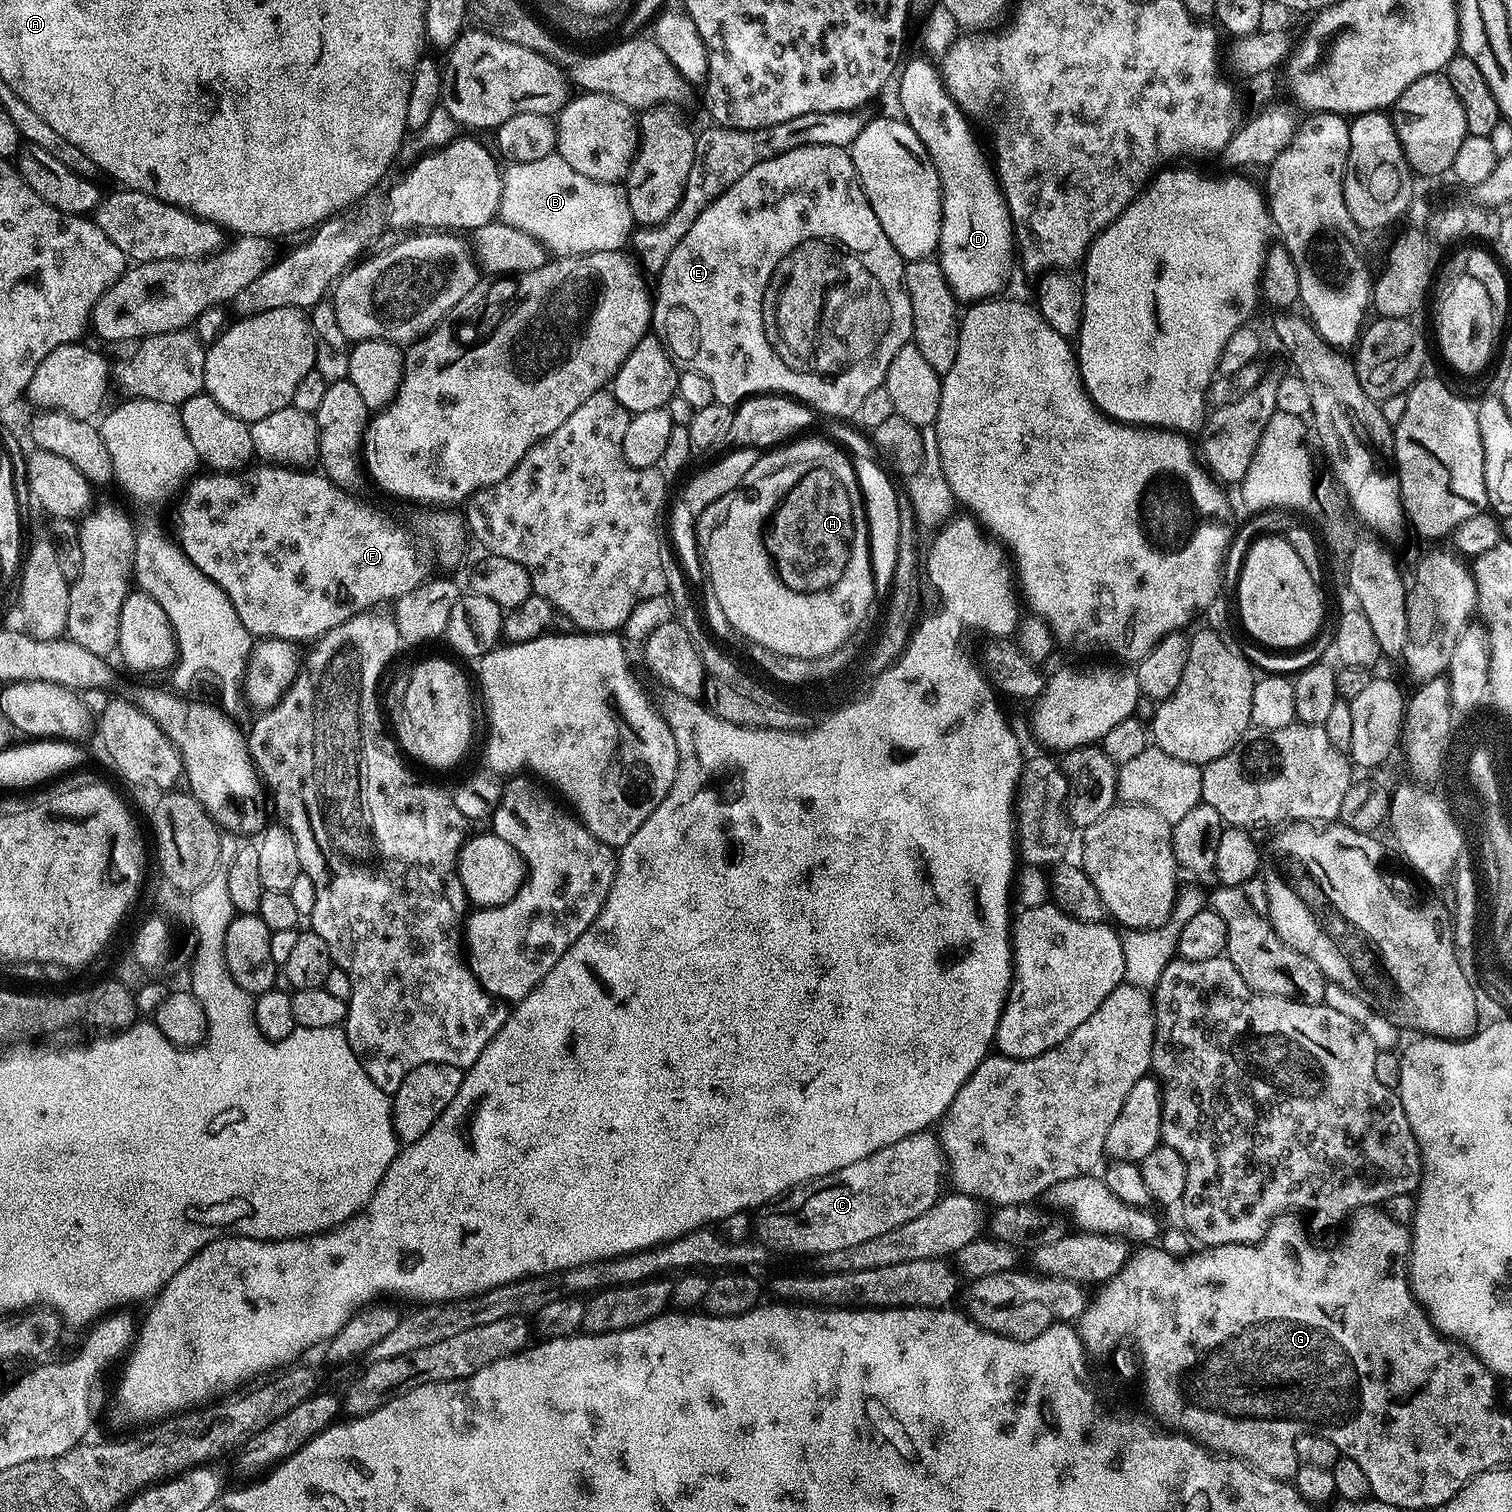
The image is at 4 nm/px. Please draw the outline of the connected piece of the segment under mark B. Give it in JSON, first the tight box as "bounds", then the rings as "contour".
{"bounds":[499,154,634,257],"contour":[[[558,154],[538,158],[538,162],[508,164],[502,179],[499,219],[538,238],[557,257],[619,252],[629,243],[634,221],[627,191],[620,184],[586,178]]]}

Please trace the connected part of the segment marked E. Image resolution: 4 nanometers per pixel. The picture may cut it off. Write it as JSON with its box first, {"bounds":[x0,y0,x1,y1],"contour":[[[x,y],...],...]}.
{"bounds":[650,146,912,418],"contour":[[[802,146],[786,154],[778,154],[766,162],[758,162],[754,170],[746,170],[734,186],[727,188],[713,204],[702,210],[702,214],[698,214],[698,222],[686,230],[686,238],[674,246],[670,258],[666,258],[666,266],[658,273],[657,280],[660,281],[656,284],[656,290],[654,286],[650,328],[662,337],[673,361],[685,360],[691,371],[702,374],[710,382],[717,404],[736,406],[748,397],[783,394],[817,413],[852,418],[866,394],[883,385],[894,354],[898,354],[898,350],[911,341],[912,311],[908,292],[904,288],[905,263],[904,257],[894,250],[890,238],[886,238],[886,230],[882,230],[882,222],[878,222],[878,214],[874,214],[862,190],[851,151],[838,146]]]}

